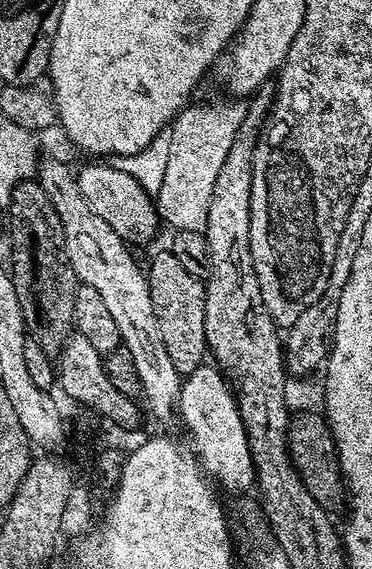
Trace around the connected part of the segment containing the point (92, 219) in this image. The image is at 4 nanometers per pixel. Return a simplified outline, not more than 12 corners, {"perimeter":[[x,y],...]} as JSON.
{"perimeter":[[40,158],[78,282],[99,292],[142,396],[174,410],[183,379],[142,266],[85,202],[73,169]]}

